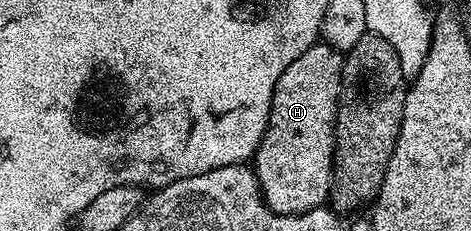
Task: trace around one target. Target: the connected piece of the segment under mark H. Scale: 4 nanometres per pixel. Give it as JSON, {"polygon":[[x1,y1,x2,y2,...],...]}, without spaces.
{"polygon":[[316,43,300,59,292,59,276,83,270,100,270,123,252,158,262,197,273,213,300,215,327,204,334,183,334,124,343,60,339,50]]}

